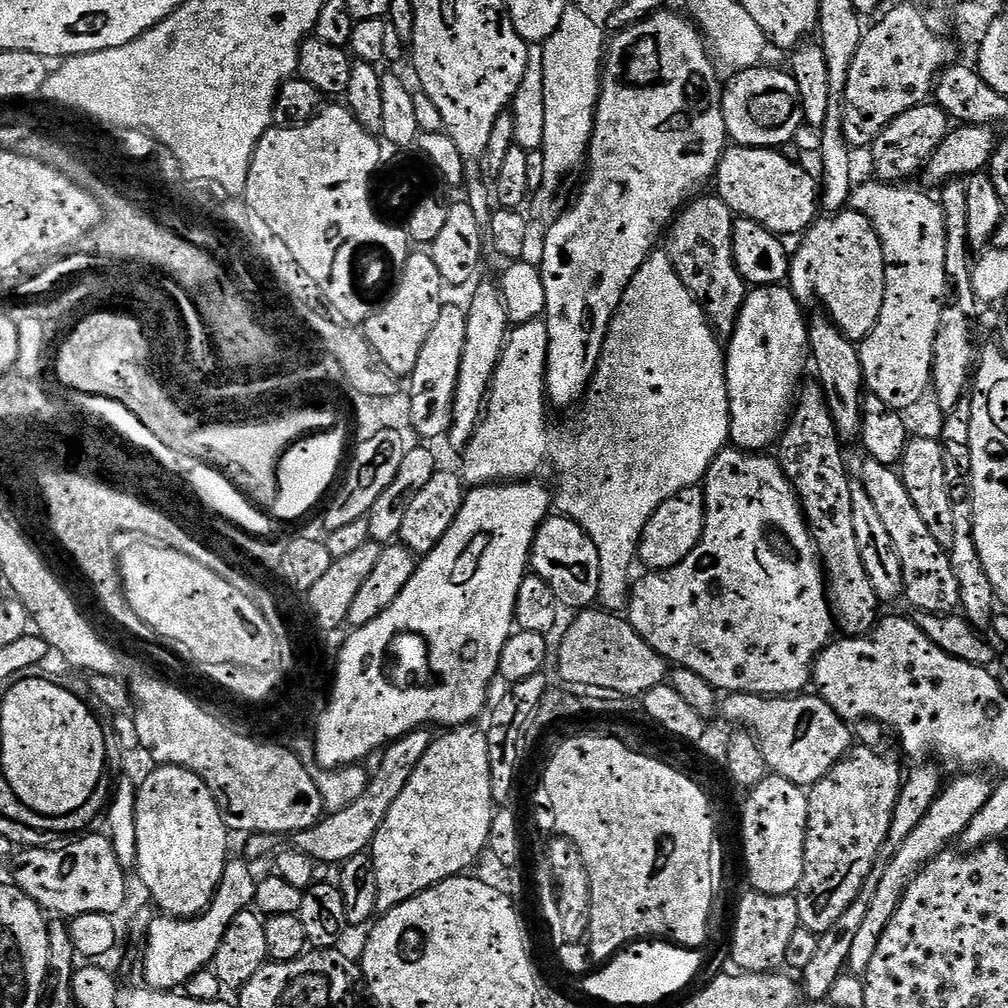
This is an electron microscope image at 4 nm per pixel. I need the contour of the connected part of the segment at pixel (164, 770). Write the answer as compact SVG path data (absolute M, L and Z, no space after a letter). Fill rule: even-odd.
M153 767L136 793L136 824L137 858L134 872L140 875L139 883L147 890L151 903L157 909L160 907L161 913L177 918L201 915L216 895L224 873L224 865L230 859L230 829L224 824L224 816L220 813L216 799L213 798L206 782L202 782L198 774L185 768Z

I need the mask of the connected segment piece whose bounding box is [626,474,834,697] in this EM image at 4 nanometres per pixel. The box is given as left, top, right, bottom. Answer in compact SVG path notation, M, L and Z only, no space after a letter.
M736 474L731 477L730 486L725 483L721 488L716 488L716 480L712 484L703 481L704 490L704 529L702 538L694 546L694 550L680 564L673 568L653 571L651 574L644 574L640 581L633 583L628 597L628 607L626 609L626 619L632 625L634 631L638 633L651 646L658 655L664 657L668 662L681 668L694 670L694 674L702 674L706 682L710 682L712 687L721 693L749 692L755 696L794 696L805 691L804 687L809 687L812 679L812 666L816 662L816 657L820 655L823 648L828 647L833 639L834 620L830 615L830 600L826 595L826 580L822 572L800 572L796 564L792 564L792 552L784 552L784 528L780 524L768 524L772 516L760 516L760 508L756 504L748 504L744 500L744 474Z

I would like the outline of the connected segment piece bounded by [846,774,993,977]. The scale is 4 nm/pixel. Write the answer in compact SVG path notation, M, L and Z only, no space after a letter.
M962 774L959 776L962 777L954 781L949 788L947 785L941 791L930 806L930 810L922 818L922 822L918 822L918 826L914 826L910 838L906 838L906 842L902 842L902 846L891 853L889 860L892 861L882 868L874 898L871 899L869 910L866 911L866 918L863 919L862 926L859 927L858 934L855 935L854 942L851 943L846 968L853 976L863 977L865 970L870 966L870 961L874 959L874 950L878 950L878 942L882 938L886 926L890 926L890 918L894 918L908 884L938 853L945 851L951 845L948 844L951 840L953 843L962 835L968 823L974 818L974 814L978 814L978 810L982 810L982 806L986 806L993 789L993 785L988 784L987 778L984 777L987 775Z

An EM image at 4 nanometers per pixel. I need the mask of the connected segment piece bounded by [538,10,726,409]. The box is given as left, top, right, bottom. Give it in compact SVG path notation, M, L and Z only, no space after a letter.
M657 10L651 13L650 18L622 27L613 35L616 36L613 40L611 37L607 41L600 81L600 100L596 104L596 127L592 130L592 143L588 145L586 157L588 185L585 186L584 193L577 198L576 205L569 212L562 213L553 222L552 229L544 236L544 253L541 254L540 261L538 261L542 286L546 286L546 306L542 319L548 325L548 353L544 367L544 386L547 403L553 409L568 408L571 404L579 405L583 401L600 361L608 331L612 329L612 320L620 311L620 303L624 292L628 289L628 283L632 281L636 271L642 267L644 261L657 247L656 236L663 237L677 213L689 203L684 196L684 192L686 192L684 188L694 186L694 182L706 174L706 172L702 172L702 150L706 150L708 156L712 156L712 152L716 154L718 150L726 149L726 145L720 140L718 126L718 122L723 118L723 112L720 109L722 80L716 77L717 65L712 63L710 49L695 23L687 15L679 16L676 12L668 11Z

